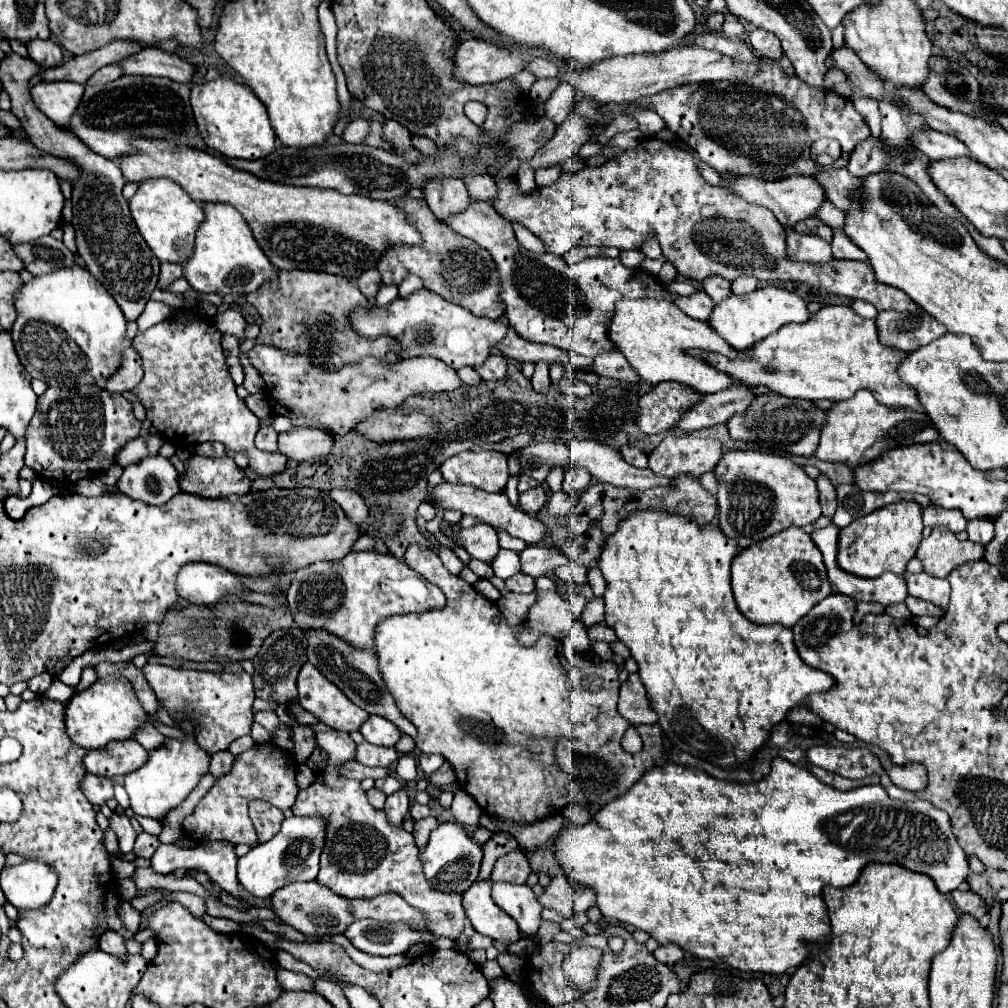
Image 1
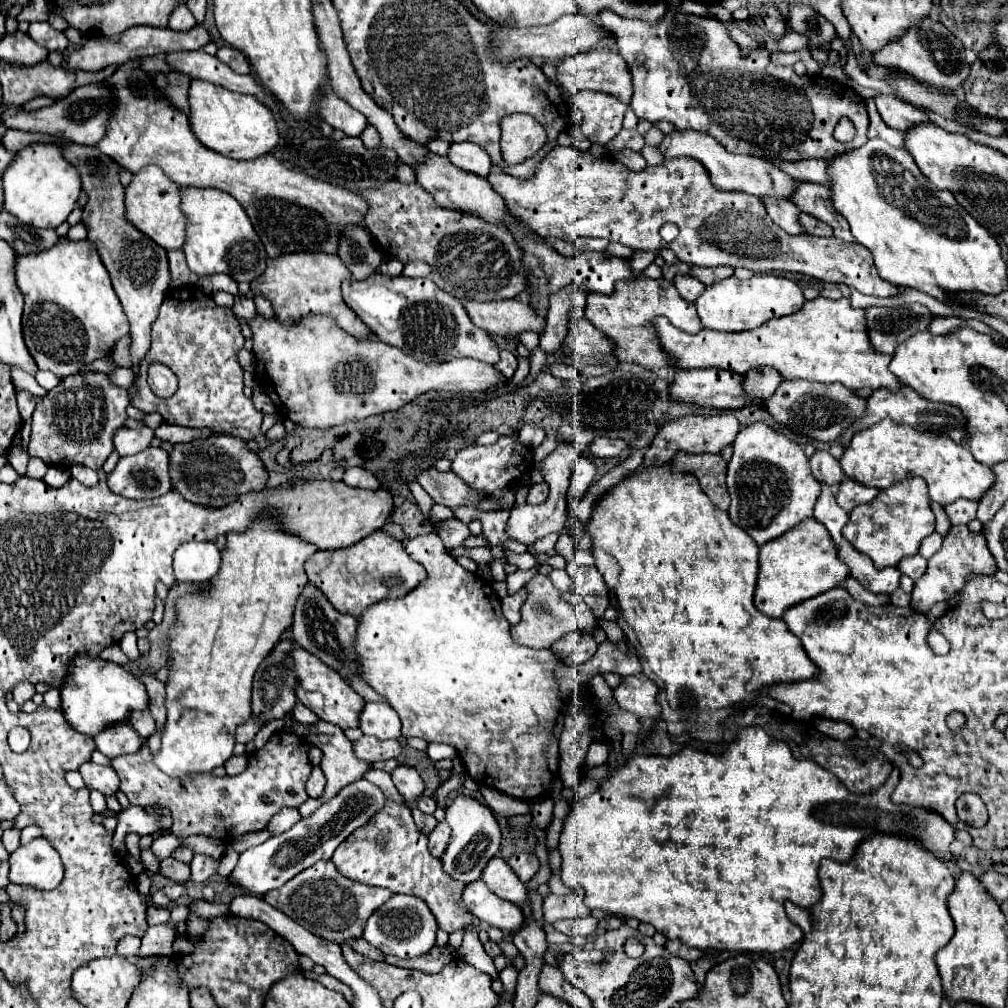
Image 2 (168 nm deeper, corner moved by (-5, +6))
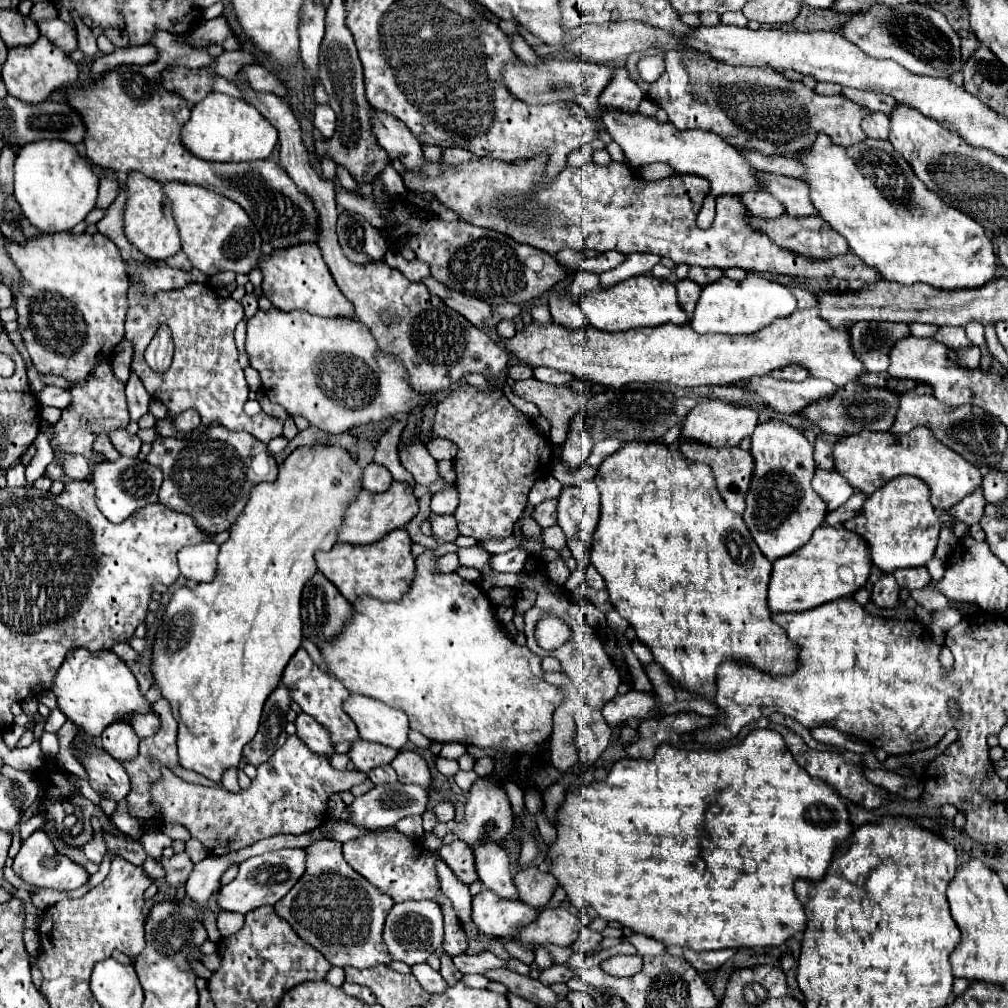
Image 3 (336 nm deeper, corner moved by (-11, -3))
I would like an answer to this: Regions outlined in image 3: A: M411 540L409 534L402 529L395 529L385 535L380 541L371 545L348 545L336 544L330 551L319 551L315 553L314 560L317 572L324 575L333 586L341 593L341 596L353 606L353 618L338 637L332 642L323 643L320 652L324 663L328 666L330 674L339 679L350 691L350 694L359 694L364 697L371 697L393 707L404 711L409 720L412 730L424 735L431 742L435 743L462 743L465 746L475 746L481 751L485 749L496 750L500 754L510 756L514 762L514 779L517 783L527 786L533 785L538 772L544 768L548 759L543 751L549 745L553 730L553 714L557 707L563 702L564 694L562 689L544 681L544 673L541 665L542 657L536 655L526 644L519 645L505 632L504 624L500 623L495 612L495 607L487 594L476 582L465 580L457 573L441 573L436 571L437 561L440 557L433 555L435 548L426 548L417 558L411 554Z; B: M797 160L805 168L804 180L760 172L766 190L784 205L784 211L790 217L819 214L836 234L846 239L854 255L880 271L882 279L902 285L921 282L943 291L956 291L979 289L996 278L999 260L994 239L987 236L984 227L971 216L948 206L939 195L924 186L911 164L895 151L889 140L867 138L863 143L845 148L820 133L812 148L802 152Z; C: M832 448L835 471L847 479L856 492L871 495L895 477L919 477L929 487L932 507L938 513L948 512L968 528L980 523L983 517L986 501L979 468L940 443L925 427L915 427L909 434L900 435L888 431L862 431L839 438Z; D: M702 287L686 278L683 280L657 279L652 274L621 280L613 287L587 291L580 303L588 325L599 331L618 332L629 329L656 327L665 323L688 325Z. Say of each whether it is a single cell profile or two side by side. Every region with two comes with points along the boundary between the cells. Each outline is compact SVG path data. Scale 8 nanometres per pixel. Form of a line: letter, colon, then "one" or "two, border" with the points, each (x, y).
A: two, border (415, 559), (414, 578), (404, 596), (396, 601), (383, 601), (364, 596), (352, 605)
B: two, border (803, 181), (807, 184), (811, 204), (818, 213)
C: two, border (980, 489), (975, 489), (967, 496), (964, 496), (947, 511)
D: two, border (674, 281), (679, 307), (689, 318)

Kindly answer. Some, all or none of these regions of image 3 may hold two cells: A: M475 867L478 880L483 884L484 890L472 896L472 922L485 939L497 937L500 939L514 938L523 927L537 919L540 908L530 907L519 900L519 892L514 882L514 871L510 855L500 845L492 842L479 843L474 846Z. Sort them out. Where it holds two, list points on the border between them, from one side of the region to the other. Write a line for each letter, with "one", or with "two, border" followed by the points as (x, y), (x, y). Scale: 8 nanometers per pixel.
A: two, border (484, 890), (489, 889), (501, 898), (518, 900)

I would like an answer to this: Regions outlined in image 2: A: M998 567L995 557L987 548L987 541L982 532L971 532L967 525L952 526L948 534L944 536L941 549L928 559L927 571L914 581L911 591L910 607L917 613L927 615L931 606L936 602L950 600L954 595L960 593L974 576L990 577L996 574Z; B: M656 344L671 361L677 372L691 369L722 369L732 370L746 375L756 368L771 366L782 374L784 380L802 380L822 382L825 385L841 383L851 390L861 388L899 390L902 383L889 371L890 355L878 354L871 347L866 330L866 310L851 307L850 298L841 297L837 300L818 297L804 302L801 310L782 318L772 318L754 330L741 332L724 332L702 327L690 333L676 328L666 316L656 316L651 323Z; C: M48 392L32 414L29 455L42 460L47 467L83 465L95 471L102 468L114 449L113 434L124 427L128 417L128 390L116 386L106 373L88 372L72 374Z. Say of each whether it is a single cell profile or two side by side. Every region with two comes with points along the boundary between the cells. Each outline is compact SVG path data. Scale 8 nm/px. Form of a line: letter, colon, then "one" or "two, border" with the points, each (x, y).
A: one
B: one
C: one

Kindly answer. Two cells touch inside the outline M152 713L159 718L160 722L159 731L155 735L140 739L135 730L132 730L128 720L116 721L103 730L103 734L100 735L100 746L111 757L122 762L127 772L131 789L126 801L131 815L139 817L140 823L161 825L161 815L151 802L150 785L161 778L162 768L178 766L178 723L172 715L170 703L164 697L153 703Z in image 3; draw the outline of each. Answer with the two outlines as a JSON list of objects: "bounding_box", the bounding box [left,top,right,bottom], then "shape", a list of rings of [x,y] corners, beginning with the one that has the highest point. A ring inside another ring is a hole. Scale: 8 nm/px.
[{"bounding_box":[122,697,178,825],"shape":[[[164,697],[155,701],[152,706],[152,713],[159,718],[160,728],[155,735],[140,739],[139,754],[132,761],[122,762],[130,780],[131,789],[126,801],[131,815],[139,817],[140,823],[161,825],[161,815],[154,803],[151,802],[150,785],[161,778],[162,768],[178,766],[178,723],[172,715],[170,703]]]},{"bounding_box":[100,720,140,762],"shape":[[[128,720],[116,721],[103,730],[100,746],[119,762],[132,761],[139,754],[140,737]]]}]

